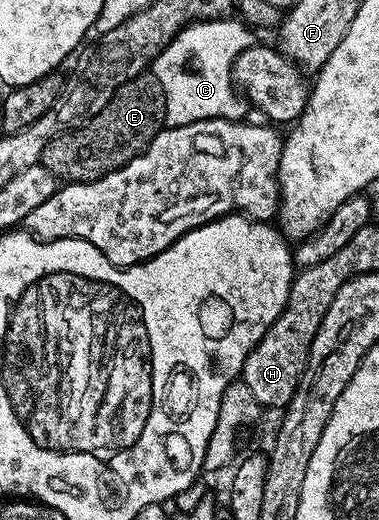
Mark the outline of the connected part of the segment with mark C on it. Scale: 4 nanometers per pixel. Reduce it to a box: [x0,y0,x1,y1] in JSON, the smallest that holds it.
[153,16,257,126]

